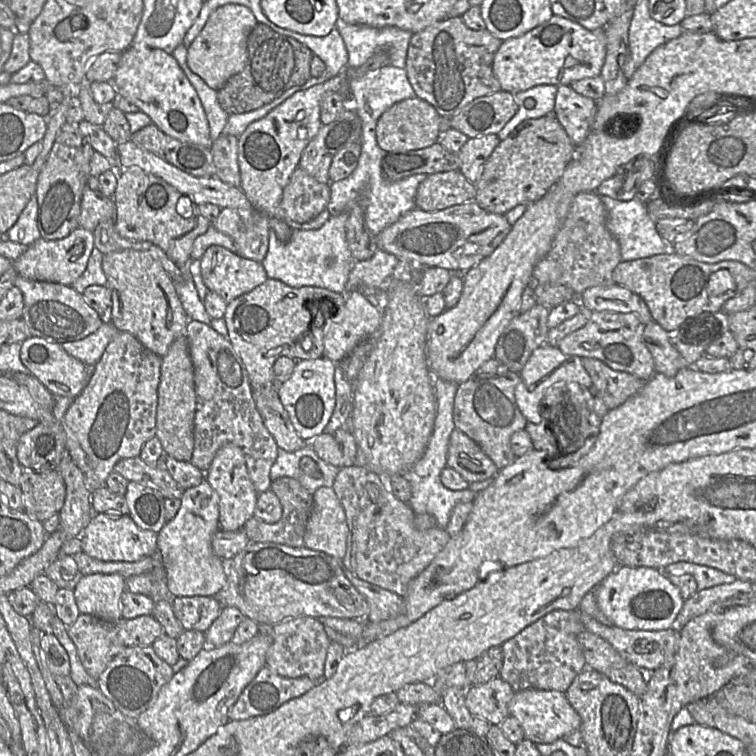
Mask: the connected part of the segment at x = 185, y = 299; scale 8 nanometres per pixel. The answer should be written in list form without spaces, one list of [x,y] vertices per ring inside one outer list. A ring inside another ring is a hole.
[[[189,263],[180,267],[180,272],[181,280],[175,281],[174,288],[189,320],[196,320],[209,325],[211,318],[207,313],[203,302],[199,298],[192,275],[189,271]]]

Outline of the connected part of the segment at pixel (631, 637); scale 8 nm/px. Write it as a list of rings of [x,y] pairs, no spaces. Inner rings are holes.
[[[580,613],[585,630],[607,641],[628,663],[642,671],[654,671],[670,661],[677,652],[680,633],[669,629],[662,631],[626,630],[615,625],[604,625],[585,613]]]

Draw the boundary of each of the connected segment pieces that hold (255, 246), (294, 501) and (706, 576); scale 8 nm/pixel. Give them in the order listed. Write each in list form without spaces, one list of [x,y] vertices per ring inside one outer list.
[[[222,208],[211,223],[234,242],[236,254],[262,262],[269,248],[270,217],[251,208]]]
[[[281,477],[273,481],[270,490],[277,495],[282,505],[281,519],[277,523],[268,524],[253,516],[241,530],[246,533],[250,543],[272,542],[294,548],[304,547],[304,534],[313,507],[313,493],[298,480],[290,477]]]
[[[676,562],[662,570],[667,576],[670,574],[690,574],[697,583],[698,590],[714,586],[729,584],[736,580],[735,576],[722,572],[716,568],[690,562]]]

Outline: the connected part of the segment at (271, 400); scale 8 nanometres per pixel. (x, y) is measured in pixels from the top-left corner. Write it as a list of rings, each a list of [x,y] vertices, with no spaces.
[[[278,382],[273,383],[271,387],[254,389],[253,397],[265,426],[279,448],[287,452],[294,452],[308,443],[297,434],[280,400]]]

